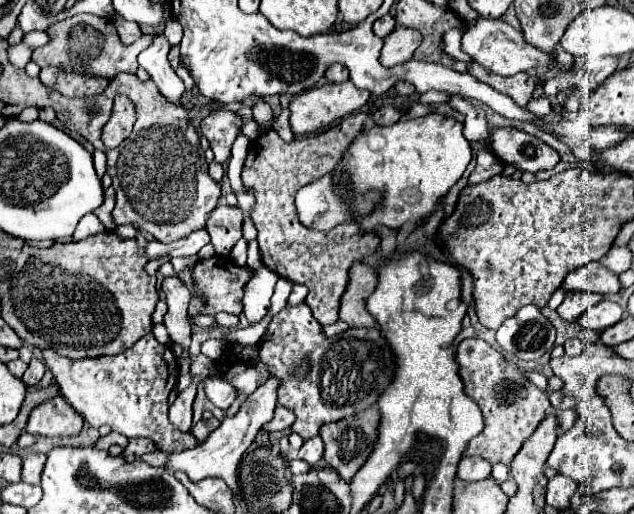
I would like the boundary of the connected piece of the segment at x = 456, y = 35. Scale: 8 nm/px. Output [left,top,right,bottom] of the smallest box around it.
[444,29,472,63]

